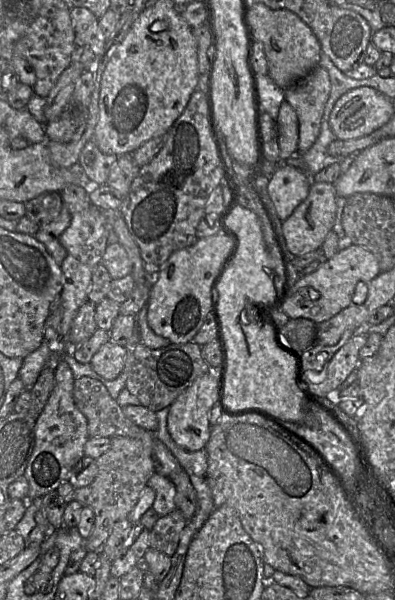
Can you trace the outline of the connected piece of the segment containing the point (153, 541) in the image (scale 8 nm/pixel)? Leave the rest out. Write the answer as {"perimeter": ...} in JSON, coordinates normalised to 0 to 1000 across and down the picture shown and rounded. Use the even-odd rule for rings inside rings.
{"perimeter":[[[451,847],[423,858],[405,860],[380,883],[380,912],[428,928],[438,927],[473,870]]]}

